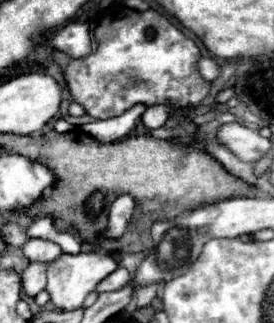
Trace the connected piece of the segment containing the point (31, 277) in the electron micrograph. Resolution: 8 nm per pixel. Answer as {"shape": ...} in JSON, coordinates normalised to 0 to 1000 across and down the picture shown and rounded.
{"shape":[[[113,811],[99,824],[99,836],[84,842],[84,861],[77,861],[77,885],[84,885],[91,916],[128,923],[150,898],[164,898],[164,885],[172,885],[164,836],[172,836],[172,817],[157,817],[157,811]]]}

